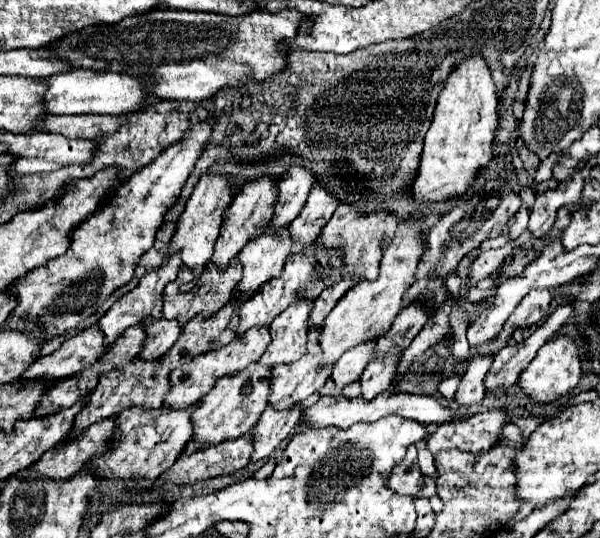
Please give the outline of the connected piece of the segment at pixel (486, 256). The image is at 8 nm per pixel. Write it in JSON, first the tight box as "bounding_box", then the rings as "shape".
{"bounding_box":[470,243,514,285],"shape":[[[506,243],[500,249],[490,249],[490,251],[482,251],[480,257],[472,263],[472,277],[470,277],[470,285],[476,285],[478,281],[486,279],[494,269],[498,269],[504,261],[504,257],[512,251],[514,243]]]}

